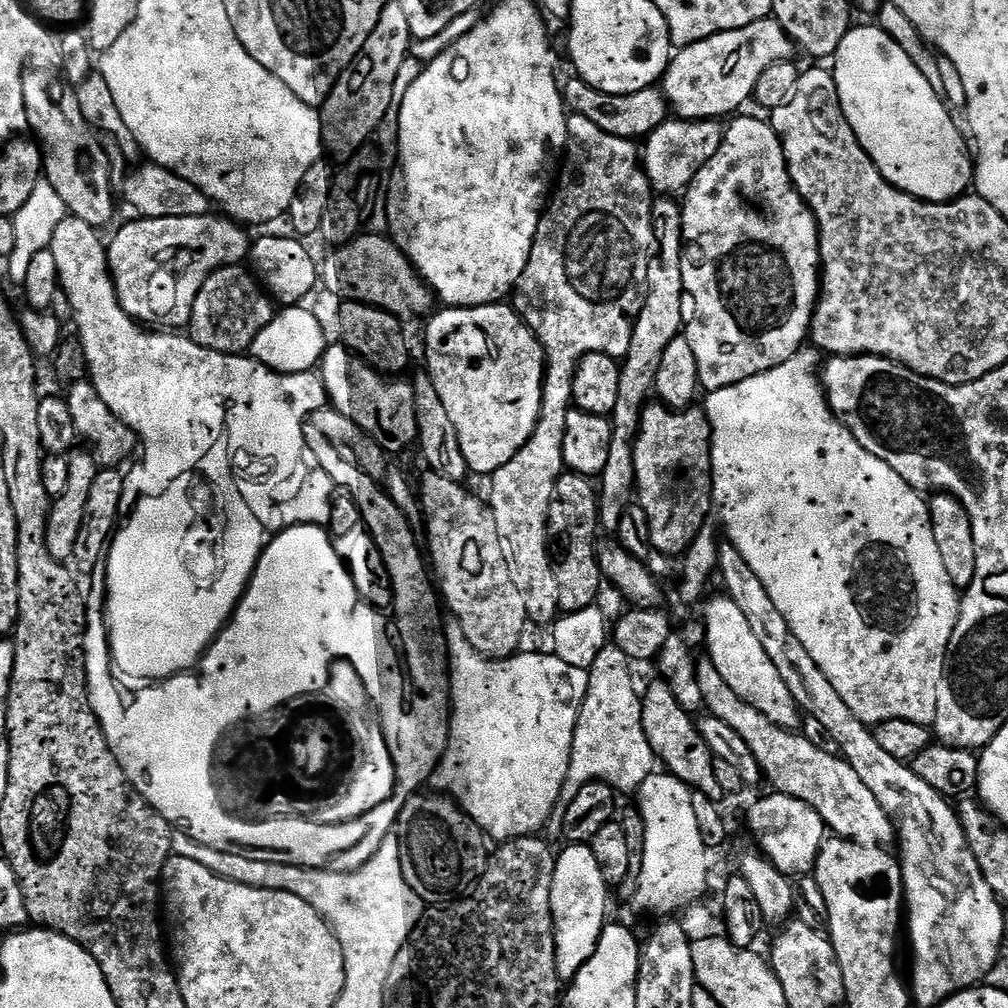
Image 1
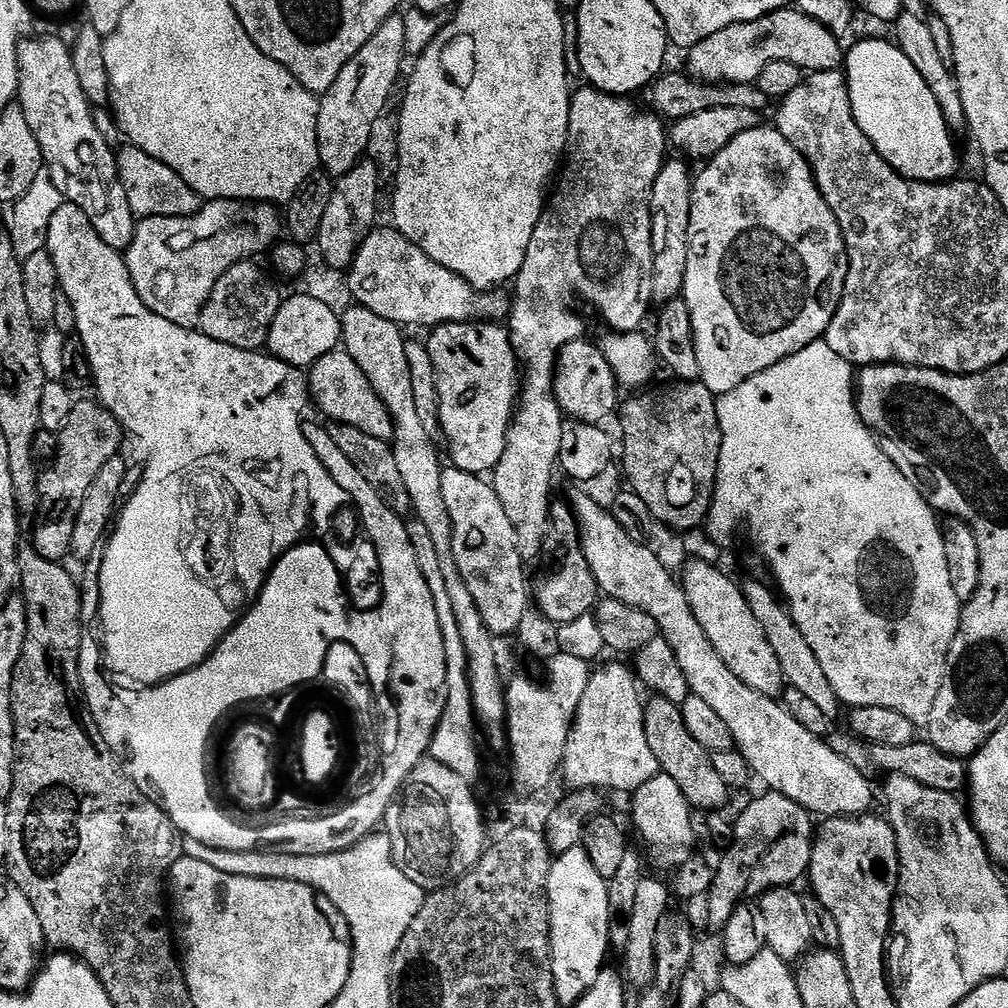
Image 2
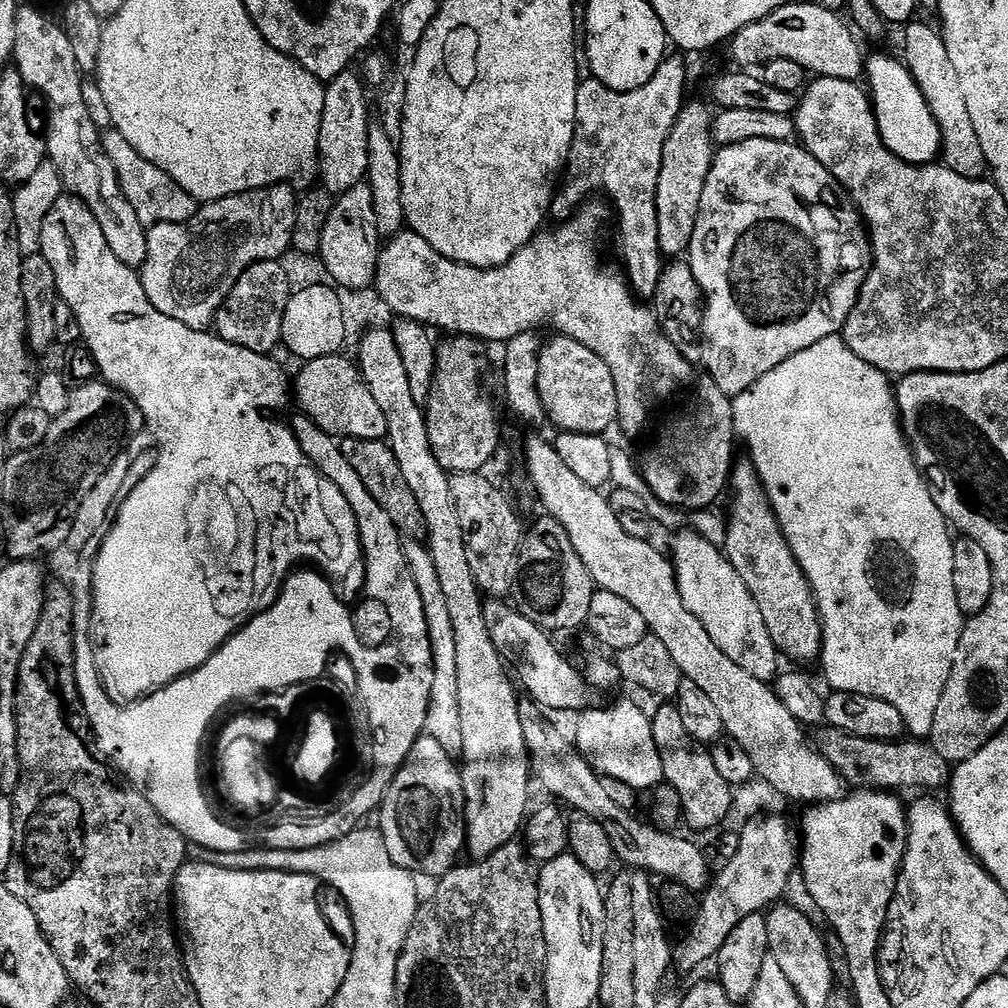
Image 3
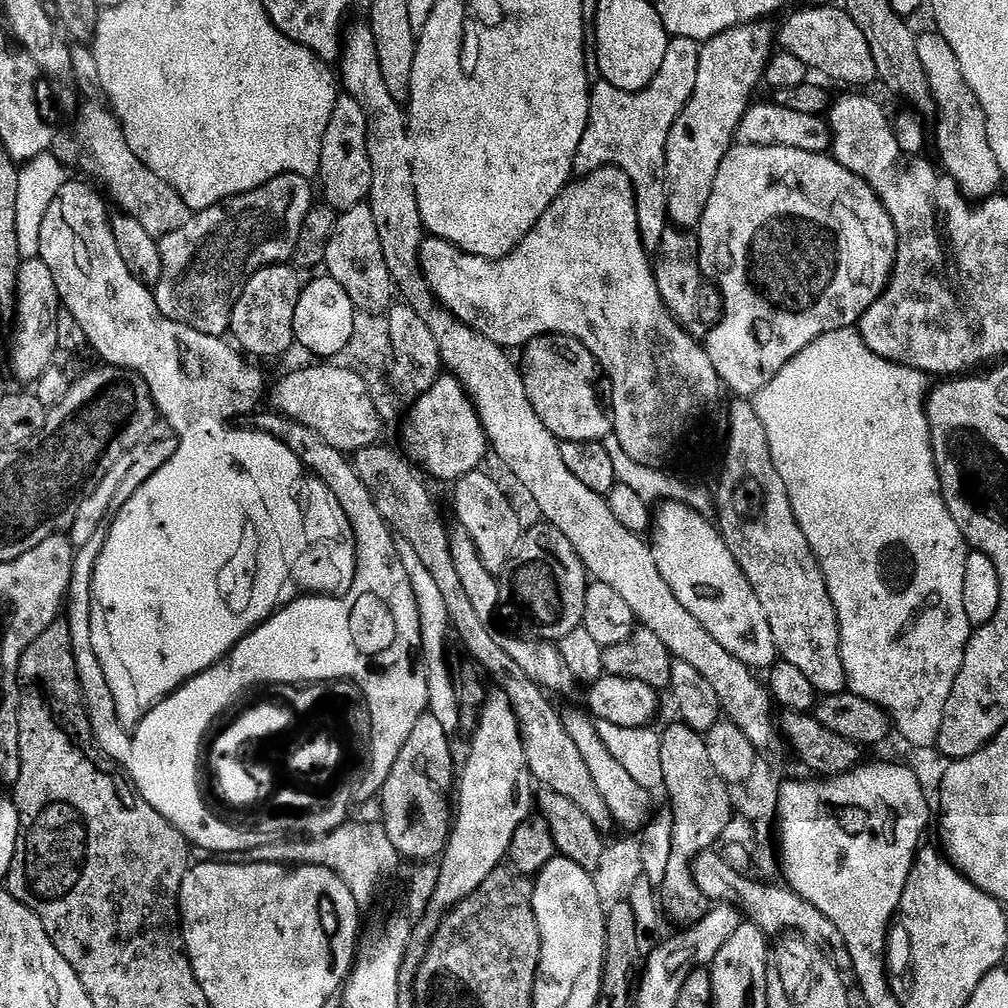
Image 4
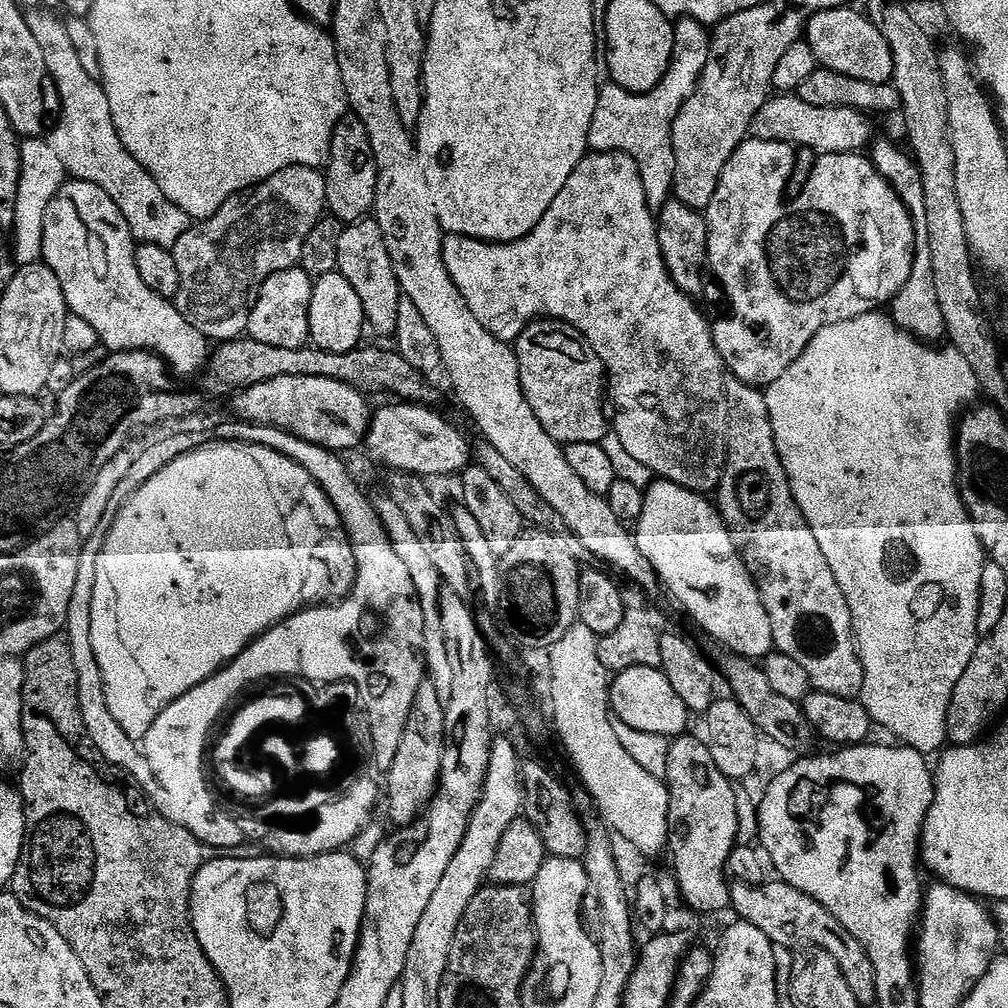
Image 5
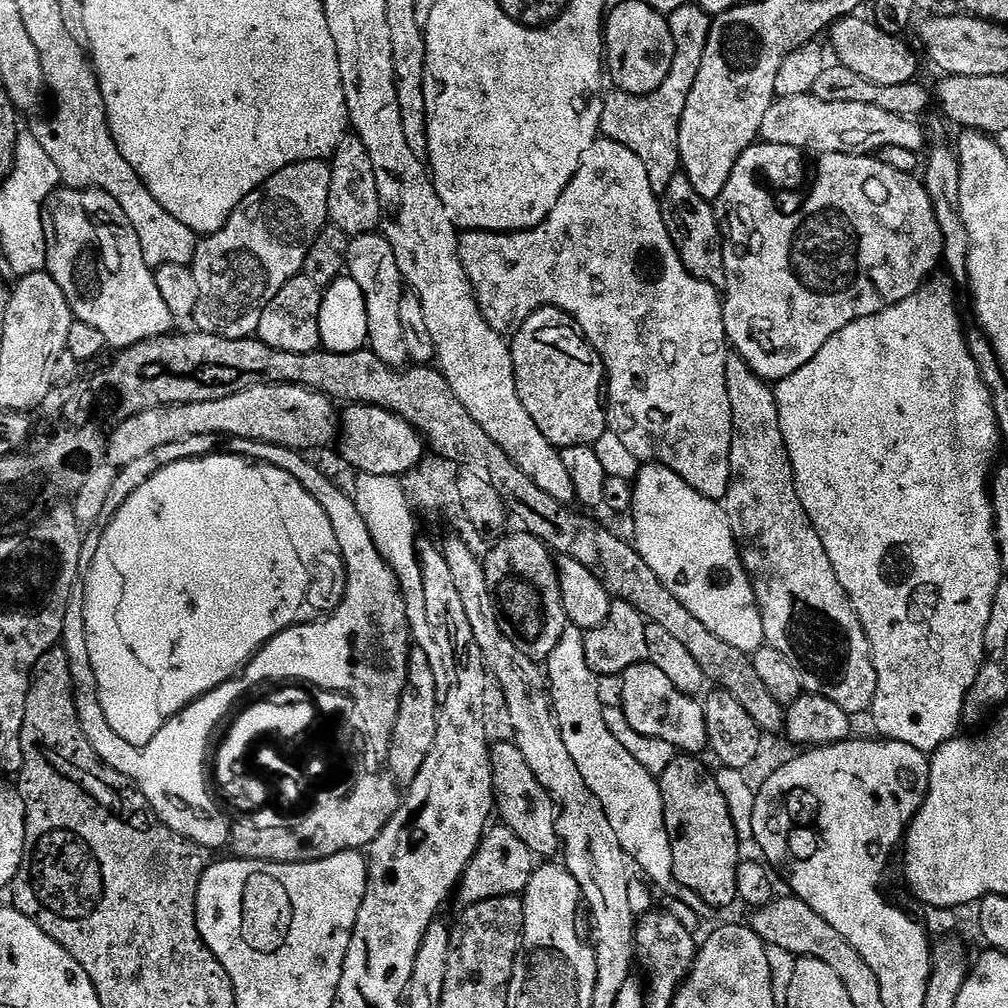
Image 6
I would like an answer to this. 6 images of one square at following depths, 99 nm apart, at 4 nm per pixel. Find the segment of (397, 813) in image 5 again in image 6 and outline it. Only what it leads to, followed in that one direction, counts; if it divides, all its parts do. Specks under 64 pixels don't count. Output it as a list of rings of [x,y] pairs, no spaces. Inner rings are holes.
[[[413,647],[408,653],[408,681],[398,702],[398,722],[394,722],[394,734],[386,763],[387,771],[400,786],[412,783],[418,770],[422,770],[422,762],[426,762],[426,754],[430,754],[430,746],[434,746],[441,699],[442,692],[436,686],[434,666],[430,666],[430,658],[426,658],[426,650]]]

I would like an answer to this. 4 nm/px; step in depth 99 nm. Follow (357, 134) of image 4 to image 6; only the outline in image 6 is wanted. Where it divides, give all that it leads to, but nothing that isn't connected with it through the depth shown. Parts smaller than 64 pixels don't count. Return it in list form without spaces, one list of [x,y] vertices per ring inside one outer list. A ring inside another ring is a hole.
[[[355,134],[345,136],[338,146],[336,155],[331,157],[332,177],[330,178],[330,198],[328,199],[328,219],[337,228],[341,228],[348,237],[364,236],[377,231],[382,224],[378,182],[374,178],[374,166],[366,146]]]

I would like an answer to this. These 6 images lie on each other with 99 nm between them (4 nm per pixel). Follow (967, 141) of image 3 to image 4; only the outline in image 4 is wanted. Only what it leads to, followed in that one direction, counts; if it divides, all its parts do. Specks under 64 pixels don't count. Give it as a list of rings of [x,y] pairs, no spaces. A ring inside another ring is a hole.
[[[937,31],[917,35],[916,41],[918,58],[922,58],[922,66],[928,75],[938,112],[940,108],[940,121],[936,124],[936,148],[940,151],[947,175],[973,201],[979,202],[987,196],[997,195],[1001,191],[1002,183],[998,158],[994,158],[994,150],[990,150],[984,114],[958,66],[958,54],[950,50],[950,42],[946,42],[946,38],[942,38]]]

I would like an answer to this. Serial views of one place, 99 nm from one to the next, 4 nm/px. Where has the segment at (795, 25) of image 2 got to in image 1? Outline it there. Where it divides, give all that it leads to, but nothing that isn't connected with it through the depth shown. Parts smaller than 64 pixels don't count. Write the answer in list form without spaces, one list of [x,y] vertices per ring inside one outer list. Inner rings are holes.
[[[773,18],[750,22],[750,26],[742,26],[738,30],[719,32],[710,38],[679,49],[673,55],[662,81],[662,91],[668,100],[669,109],[681,120],[714,120],[728,115],[731,117],[743,109],[740,107],[744,103],[752,100],[752,91],[754,86],[758,86],[762,70],[766,70],[766,66],[774,66],[774,62],[779,60],[792,60],[794,56],[792,50],[794,43],[791,37]]]

